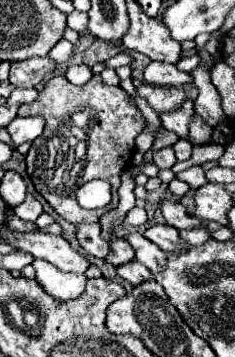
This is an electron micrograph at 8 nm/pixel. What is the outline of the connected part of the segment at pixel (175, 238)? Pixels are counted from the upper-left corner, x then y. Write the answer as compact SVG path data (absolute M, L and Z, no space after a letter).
M153 225L143 235L149 241L153 241L155 245L159 245L163 251L179 253L179 251L185 251L187 249L187 245L179 237L179 231L175 227L171 227L171 225Z

